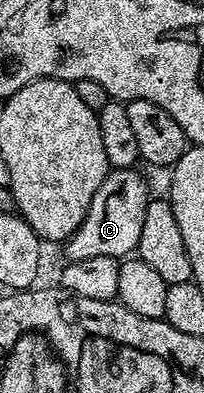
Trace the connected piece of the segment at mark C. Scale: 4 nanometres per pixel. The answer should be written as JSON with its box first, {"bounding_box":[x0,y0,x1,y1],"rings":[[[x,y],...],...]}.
{"bounding_box":[65,168,149,261],"rings":[[[138,168],[111,169],[107,178],[97,187],[89,211],[77,231],[65,242],[67,261],[94,259],[97,255],[126,258],[134,254],[141,239],[141,223],[145,223],[145,207],[149,200],[147,181]]]}

